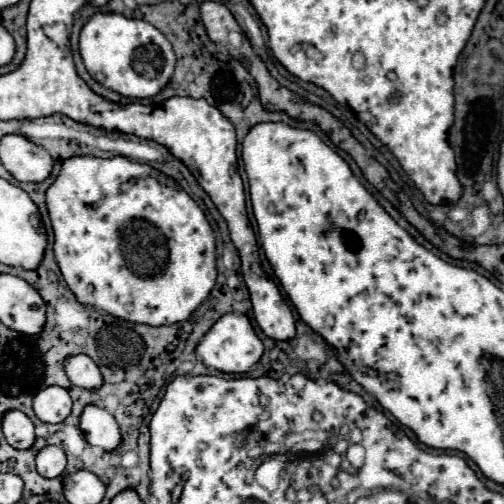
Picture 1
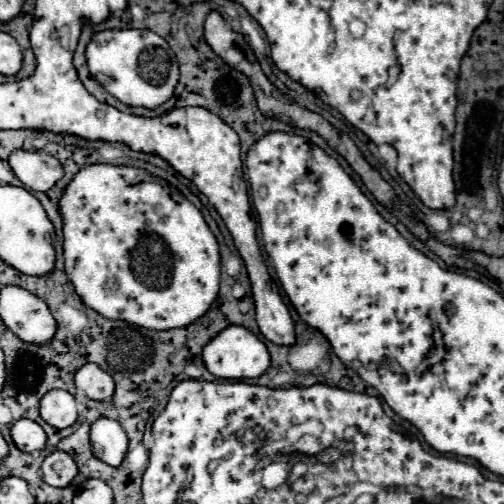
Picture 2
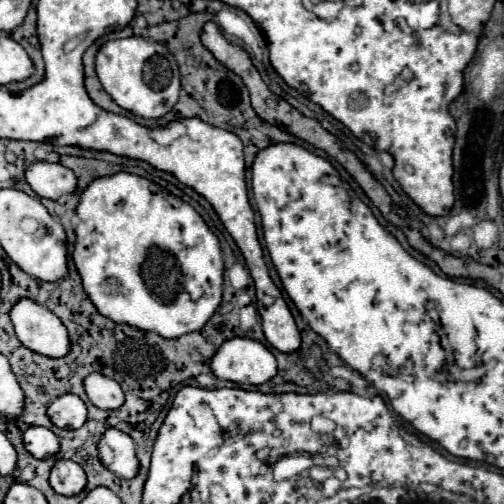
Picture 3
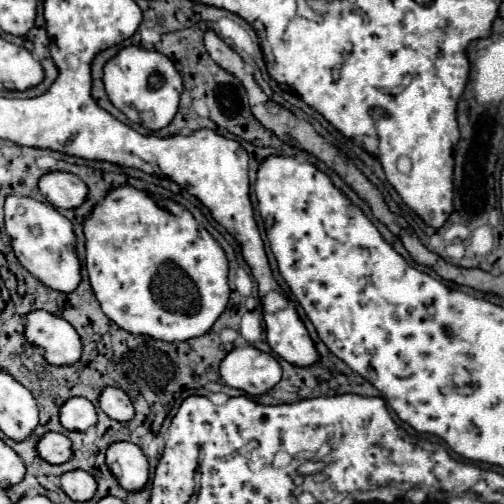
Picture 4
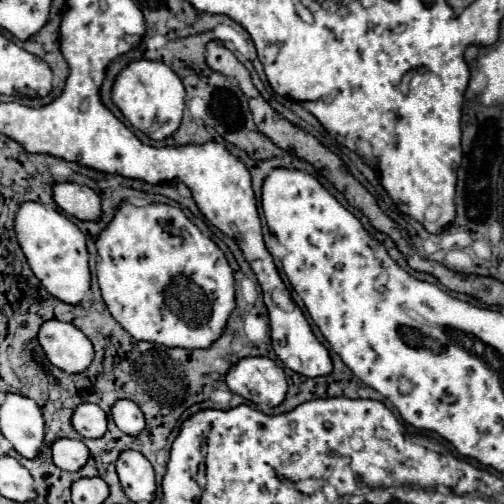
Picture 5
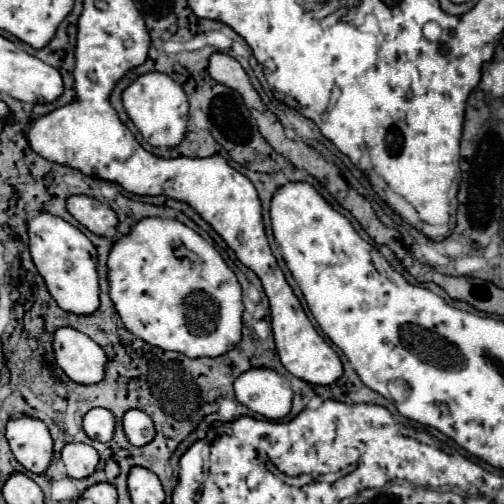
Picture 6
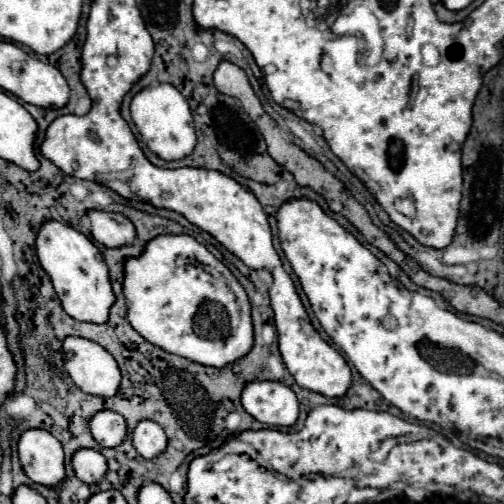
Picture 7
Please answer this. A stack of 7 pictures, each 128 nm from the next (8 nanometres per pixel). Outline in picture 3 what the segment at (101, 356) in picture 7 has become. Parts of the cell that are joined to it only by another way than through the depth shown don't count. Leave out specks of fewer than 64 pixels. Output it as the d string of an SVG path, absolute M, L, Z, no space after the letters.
M24 298L10 310L18 340L48 358L62 358L70 352L66 326L48 308Z

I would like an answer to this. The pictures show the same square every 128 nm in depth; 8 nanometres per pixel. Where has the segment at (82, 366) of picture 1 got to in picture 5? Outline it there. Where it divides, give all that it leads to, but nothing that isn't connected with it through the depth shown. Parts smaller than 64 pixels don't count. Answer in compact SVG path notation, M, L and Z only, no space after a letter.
M118 400L112 406L112 418L114 418L114 424L128 436L138 436L146 426L146 418L142 410L130 400Z

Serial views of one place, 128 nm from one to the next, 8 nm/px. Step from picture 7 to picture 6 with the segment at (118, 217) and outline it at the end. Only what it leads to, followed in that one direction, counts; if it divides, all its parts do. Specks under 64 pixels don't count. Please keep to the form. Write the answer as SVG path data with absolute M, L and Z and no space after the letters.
M72 196L68 198L68 212L96 236L108 234L110 228L118 226L118 216L108 204L100 204L90 196Z

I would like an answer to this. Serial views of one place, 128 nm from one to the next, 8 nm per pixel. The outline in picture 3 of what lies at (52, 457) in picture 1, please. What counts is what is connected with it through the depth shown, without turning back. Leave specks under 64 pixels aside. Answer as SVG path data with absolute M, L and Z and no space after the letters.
M58 460L52 468L50 484L58 494L76 496L86 488L86 474L80 464L72 460Z

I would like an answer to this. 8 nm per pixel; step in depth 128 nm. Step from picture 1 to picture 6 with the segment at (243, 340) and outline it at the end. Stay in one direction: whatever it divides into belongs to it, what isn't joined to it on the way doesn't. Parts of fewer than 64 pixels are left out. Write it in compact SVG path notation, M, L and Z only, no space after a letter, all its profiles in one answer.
M270 368L244 372L236 378L234 390L240 404L268 420L282 420L292 408L292 390L284 388L280 376Z

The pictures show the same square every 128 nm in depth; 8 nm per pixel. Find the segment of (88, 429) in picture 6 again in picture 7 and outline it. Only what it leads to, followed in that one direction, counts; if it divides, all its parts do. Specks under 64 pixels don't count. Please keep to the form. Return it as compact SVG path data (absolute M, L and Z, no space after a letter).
M104 410L90 420L90 430L100 446L116 448L124 442L124 430L128 430L128 426L124 416L112 410Z

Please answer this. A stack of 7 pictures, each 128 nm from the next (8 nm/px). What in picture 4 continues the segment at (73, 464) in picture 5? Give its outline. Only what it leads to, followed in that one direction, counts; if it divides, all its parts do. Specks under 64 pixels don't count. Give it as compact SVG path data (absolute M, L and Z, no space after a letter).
M48 432L38 442L40 456L50 464L64 464L72 458L72 442L64 434Z

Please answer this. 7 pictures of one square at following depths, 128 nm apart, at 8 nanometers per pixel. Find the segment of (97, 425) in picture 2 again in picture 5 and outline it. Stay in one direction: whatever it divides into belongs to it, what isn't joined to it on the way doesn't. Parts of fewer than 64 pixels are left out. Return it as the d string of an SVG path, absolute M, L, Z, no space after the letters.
M122 452L116 464L116 472L126 496L132 502L152 502L156 498L156 476L152 464L140 456L140 452Z

